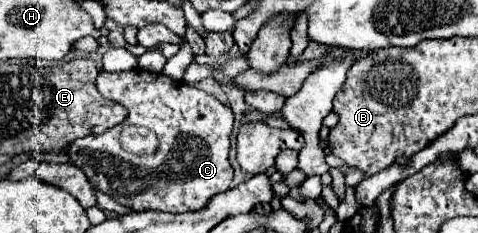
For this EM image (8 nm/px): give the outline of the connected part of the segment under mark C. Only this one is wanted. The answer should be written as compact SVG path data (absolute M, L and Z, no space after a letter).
M102 70L102 72L98 74L98 78L96 78L96 84L98 84L98 92L100 92L104 98L114 100L114 102L120 102L120 104L128 110L128 118L126 118L120 126L116 126L116 128L112 128L112 130L108 130L108 132L104 132L104 134L100 134L100 136L76 138L76 140L68 146L68 158L70 158L70 162L72 162L74 166L80 166L80 168L82 168L82 172L88 176L90 184L92 184L96 190L100 190L100 192L112 196L116 202L120 202L120 204L124 204L124 206L130 206L132 210L138 210L138 212L142 212L142 210L162 210L162 212L192 212L192 210L202 210L212 196L216 196L218 192L230 190L232 166L230 166L230 162L228 162L228 150L230 150L230 134L232 134L232 124L234 124L234 114L232 114L230 106L224 106L220 100L216 100L214 96L206 94L204 90L200 90L200 88L196 88L196 86L190 86L190 84L172 80L172 78L164 76L164 74L146 72L146 70L142 70L142 72L134 72L134 70L128 70L128 72L104 72L104 70Z

